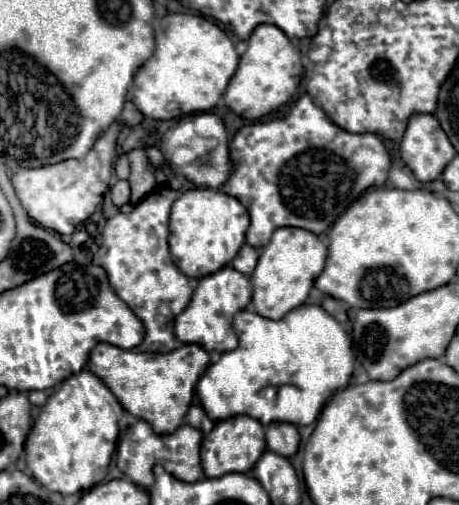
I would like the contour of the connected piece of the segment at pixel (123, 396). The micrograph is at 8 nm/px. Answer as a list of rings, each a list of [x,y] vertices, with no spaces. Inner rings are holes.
[[[100,342],[90,352],[88,370],[104,380],[104,384],[132,416],[150,422],[156,434],[170,434],[182,424],[194,396],[194,386],[208,364],[208,352],[194,344],[182,344],[168,354],[148,354],[122,350],[118,346]]]

